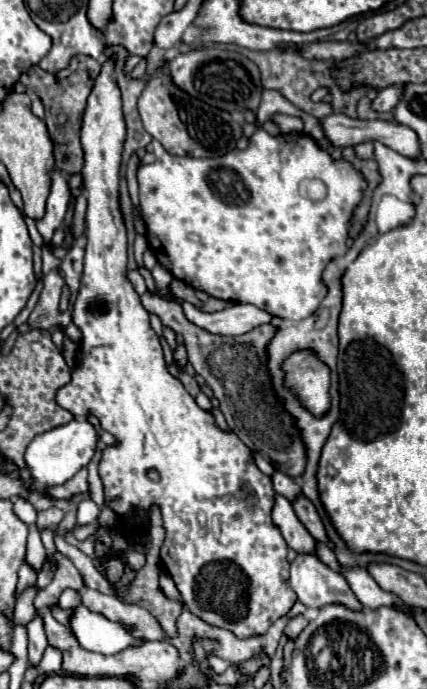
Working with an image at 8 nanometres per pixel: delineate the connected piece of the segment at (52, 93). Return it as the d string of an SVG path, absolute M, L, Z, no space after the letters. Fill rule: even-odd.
M74 56L68 64L68 68L60 70L60 74L48 74L38 66L32 66L26 74L22 74L20 82L30 90L36 92L46 108L44 122L48 126L50 138L56 144L54 156L56 156L56 168L66 174L78 174L82 170L82 146L80 146L80 126L82 126L82 114L86 108L86 98L94 86L94 80L100 72L100 62L96 62L90 56Z

